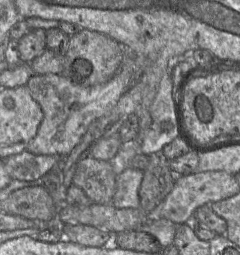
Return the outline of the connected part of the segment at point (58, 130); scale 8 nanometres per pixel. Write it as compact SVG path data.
M119 69L108 82L96 86L84 87L78 85L63 74L33 75L26 86L43 111L43 120L26 150L36 155L56 155L60 157L67 156L81 141L90 124L110 112L121 96L130 88L129 74L119 74Z

